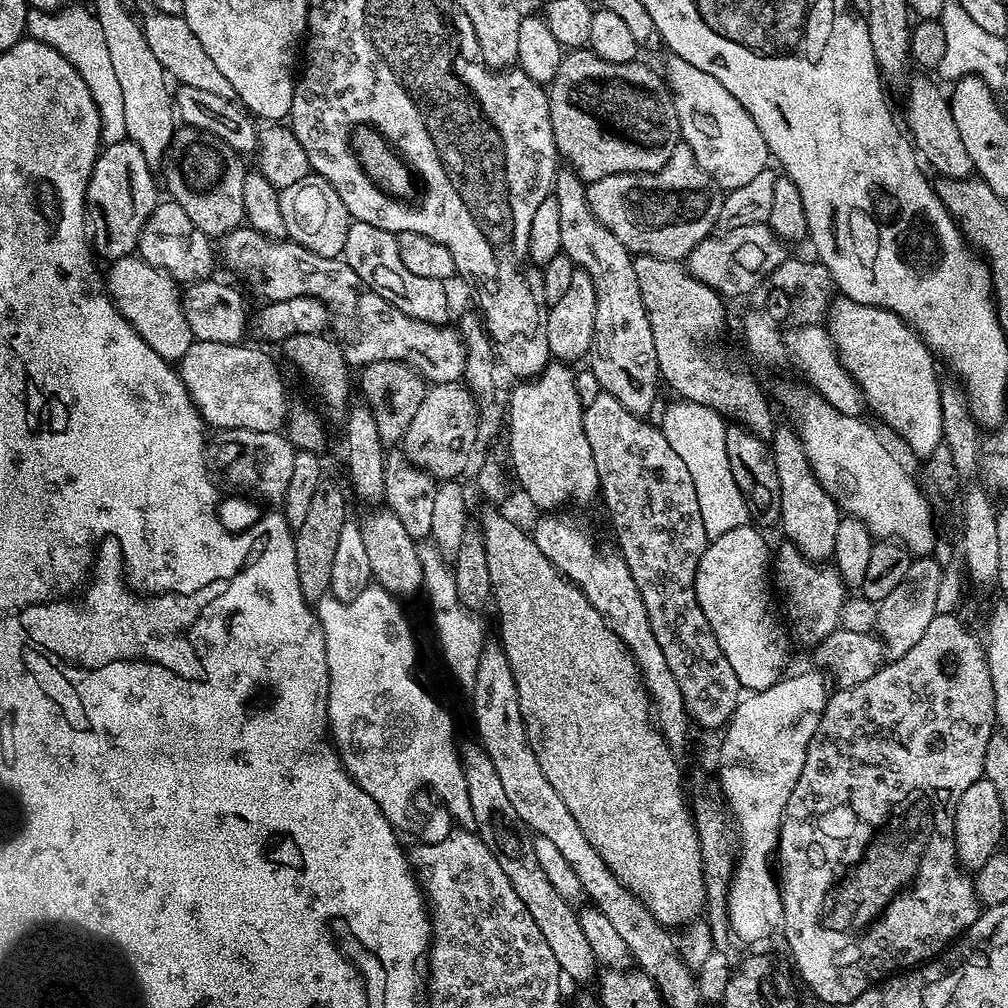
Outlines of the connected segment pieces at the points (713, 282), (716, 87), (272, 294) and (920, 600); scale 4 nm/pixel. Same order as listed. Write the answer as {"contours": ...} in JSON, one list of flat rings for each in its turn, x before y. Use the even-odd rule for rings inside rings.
{"contours":[[[762,223,738,226,723,234,708,236,698,242,698,246,694,246,692,253,686,258,686,267,694,278,698,278,698,282,706,282,706,286,710,286,721,296,731,298,754,291,772,271,775,273,779,270,789,256,784,241,773,234,767,223]],[[672,54,667,58,666,83,672,92,680,134,683,143,694,150,698,166,702,166,702,170,706,170,706,174,724,190,752,182,770,164,766,138,762,138,762,130,754,126,754,118,740,105,738,98,718,82,718,78,706,74,706,70,698,70,698,66,690,66,690,62,681,56]],[[247,226,228,232,221,244,224,245,221,248,219,245,218,252,222,264,241,276,248,283,247,291,261,296,261,301,303,296,321,300,330,313,331,331,342,342,344,361,350,366,397,360,411,366,429,385,455,384,463,377,466,350,464,339,455,327,422,322,410,318,410,314,402,314,398,306,386,302,382,294,366,286,341,257,322,258,322,254,314,254,314,250,306,250,306,246,298,246,292,240,273,240]],[[921,556,913,559,910,570,906,574,906,578,902,582,898,582,898,586,894,586,894,590,890,590,890,594,886,594,884,600,879,601,876,609,877,620,875,631,884,642,885,653,889,657,895,658,906,654,906,650,910,650,910,646,918,646,918,642,922,638,922,634,926,634,926,626,930,626,932,619,938,614,936,607,938,606,938,586,942,575,942,567,932,556]]]}

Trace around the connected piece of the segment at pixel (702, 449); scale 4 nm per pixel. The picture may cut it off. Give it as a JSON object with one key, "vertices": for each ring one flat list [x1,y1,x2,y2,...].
{"vertices":[[677,399,658,420,658,426,666,434,674,454,686,462,690,478,694,478,694,490,698,494,698,510,702,510,702,526,706,526,709,538,726,534,726,530,745,527,749,523,748,507,730,474,730,458,726,454,725,417,719,416,712,408]]}

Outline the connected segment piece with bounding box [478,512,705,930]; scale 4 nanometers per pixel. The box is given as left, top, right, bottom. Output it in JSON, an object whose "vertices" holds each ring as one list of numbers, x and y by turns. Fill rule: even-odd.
{"vertices":[[488,512,478,521,480,533,484,535,486,546,486,563,490,569,490,586,492,587,492,600,496,612,500,615,500,636,498,643,503,646,506,658,510,662,510,670,514,674,514,686,518,686,518,710,522,710,522,722,526,728,526,738,530,742,530,750,534,750,534,758,538,758,538,766,542,766,542,774,546,774,546,782,558,790,562,802,566,802,566,810,574,814,574,822,582,826,582,834,586,834,586,842,598,850,602,862,610,866,610,870,623,884,627,886,645,906,654,914,654,918,669,930,679,929,687,926,701,915,705,907,704,902,704,879,702,878,702,854,698,846,698,834,694,817,690,811,689,801,686,799,686,776,680,773,680,764,676,761,677,753,664,740,664,735,654,723,652,711,652,699,649,698,647,690,644,689,644,679,640,677,640,668,634,662,630,650,614,634,614,630,594,610,590,604,590,598,582,594,574,582,570,582,538,550,531,531,519,528,508,516,500,512]]}

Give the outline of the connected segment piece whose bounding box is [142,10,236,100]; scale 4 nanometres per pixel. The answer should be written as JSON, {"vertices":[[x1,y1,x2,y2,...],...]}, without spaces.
{"vertices":[[149,10,145,16,142,16,142,23,146,43,158,57,158,62,162,62,165,73,177,85,195,86,197,90,210,90,210,94,218,94,227,100,236,100,234,86,230,86,230,81,222,75,222,70,218,70,218,66,210,59,210,54,206,54,202,42,198,42,194,30,190,30,183,16]]}

